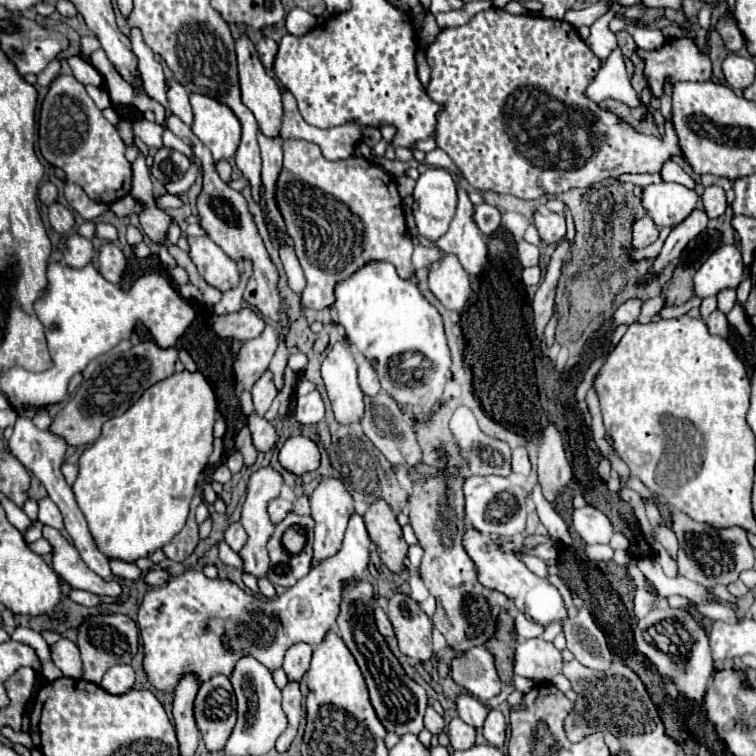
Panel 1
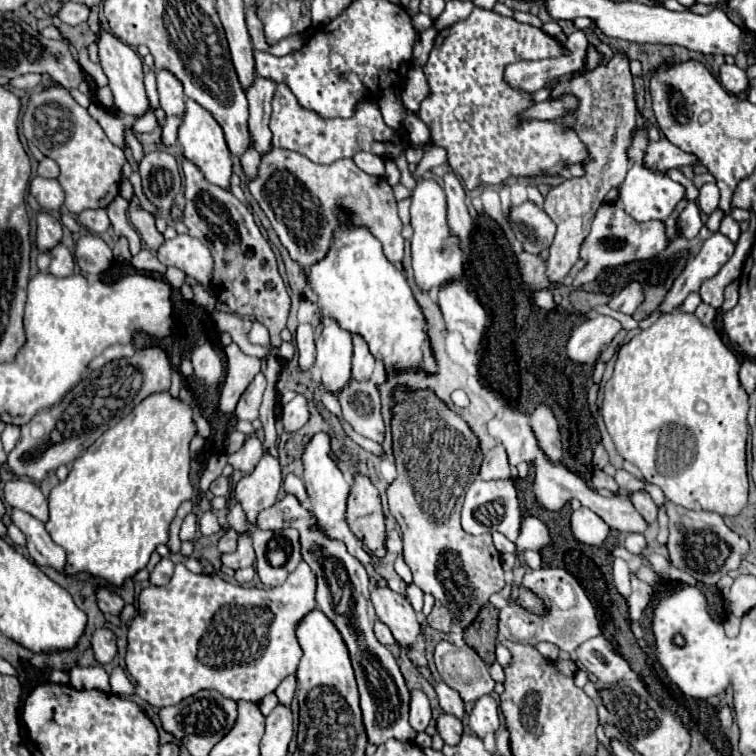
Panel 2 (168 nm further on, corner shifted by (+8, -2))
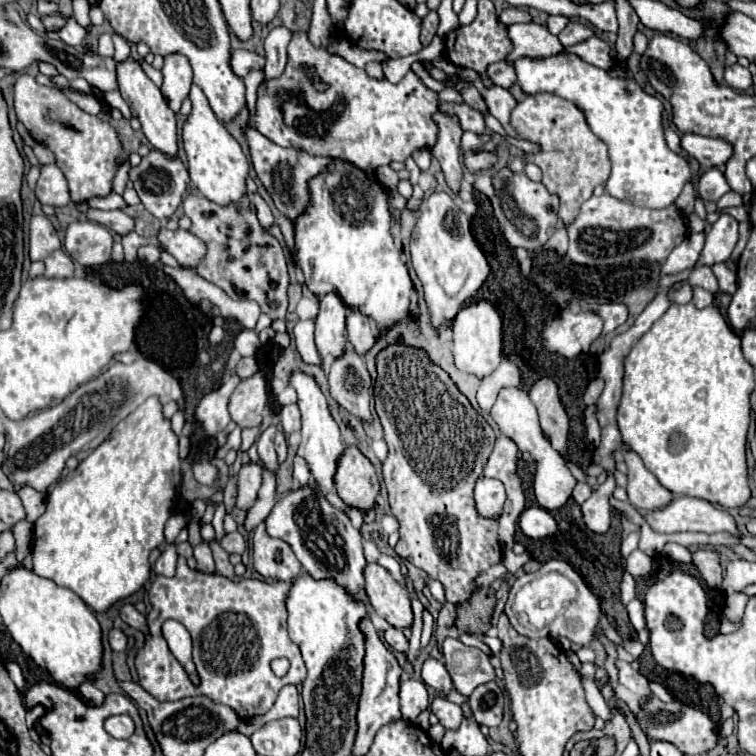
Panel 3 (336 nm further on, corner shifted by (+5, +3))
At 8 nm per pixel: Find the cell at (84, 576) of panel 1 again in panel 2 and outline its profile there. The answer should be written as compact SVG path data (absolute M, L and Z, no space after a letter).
M17 508L11 510L11 522L25 534L27 552L37 564L51 566L55 570L63 570L65 552L51 540L43 522L35 520L31 514L17 510Z

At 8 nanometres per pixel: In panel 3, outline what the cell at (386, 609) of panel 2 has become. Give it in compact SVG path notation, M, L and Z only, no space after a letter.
M378 563L366 565L366 593L372 609L398 629L412 627L414 615L408 591Z

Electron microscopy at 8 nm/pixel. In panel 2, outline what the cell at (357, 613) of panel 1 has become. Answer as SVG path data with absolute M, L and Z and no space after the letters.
M285 496L283 500L275 502L271 508L259 512L257 526L261 530L279 530L279 528L291 526L299 532L301 558L309 564L309 568L317 576L317 592L315 592L317 606L337 626L337 630L341 632L349 648L359 694L361 694L363 724L365 724L369 742L379 746L389 738L397 738L401 742L415 740L417 732L409 726L409 720L407 720L409 690L403 682L403 676L399 672L399 666L393 654L373 634L373 624L377 620L377 614L369 598L369 578L363 564L347 552L345 544L339 544L339 540L327 540L327 536L323 536L323 532L315 528L315 516L311 516L311 510L303 508L295 496Z

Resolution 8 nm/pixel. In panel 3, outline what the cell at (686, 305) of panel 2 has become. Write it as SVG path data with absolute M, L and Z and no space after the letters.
M684 283L680 291L670 293L670 299L676 301L676 305L684 305L684 303L690 303L690 301L692 301L692 295L694 295L694 293L692 293L692 285L690 285L690 283Z

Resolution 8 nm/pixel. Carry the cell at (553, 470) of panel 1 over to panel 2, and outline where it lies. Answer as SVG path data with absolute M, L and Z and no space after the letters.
M545 404L537 406L531 414L531 428L539 440L541 450L555 462L561 458L561 436L559 436L559 422L555 420L551 408Z

